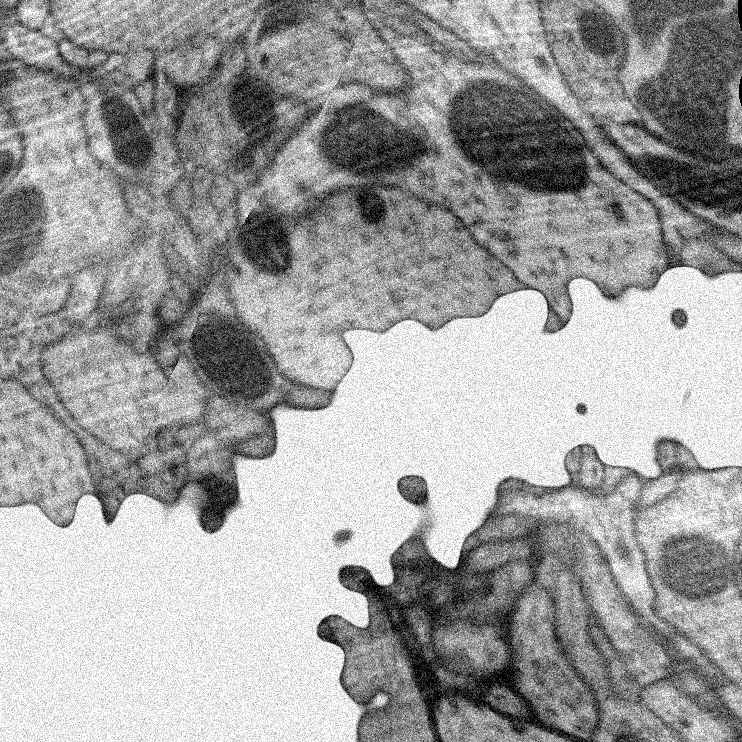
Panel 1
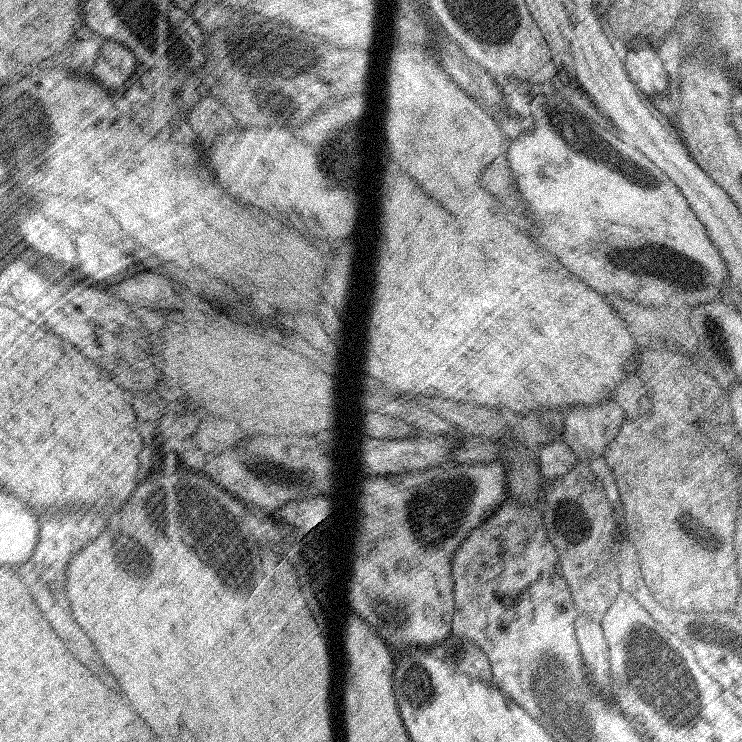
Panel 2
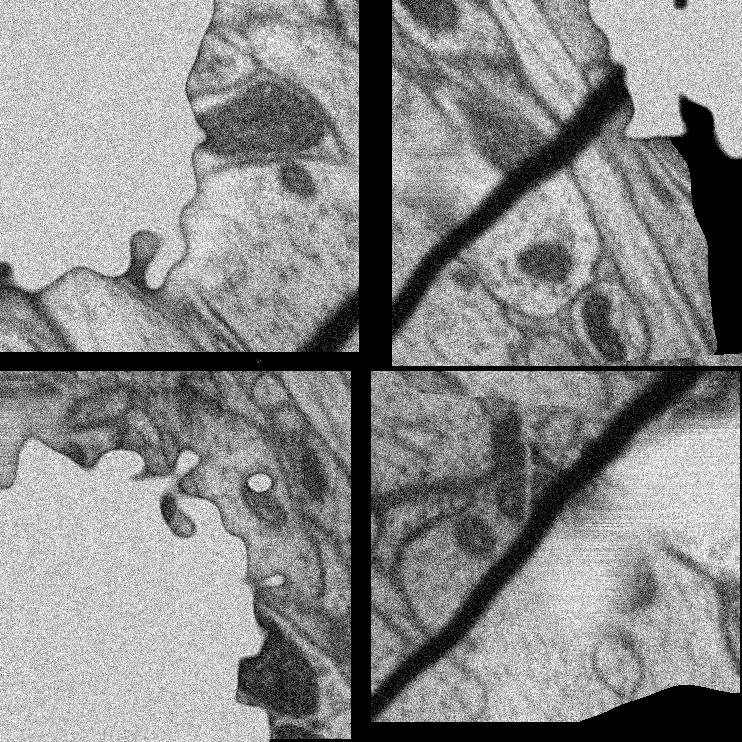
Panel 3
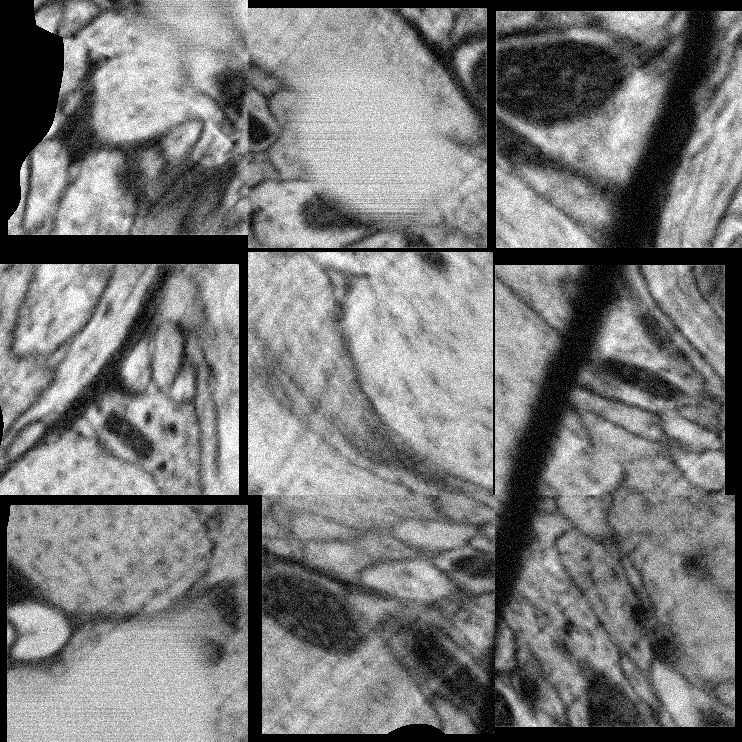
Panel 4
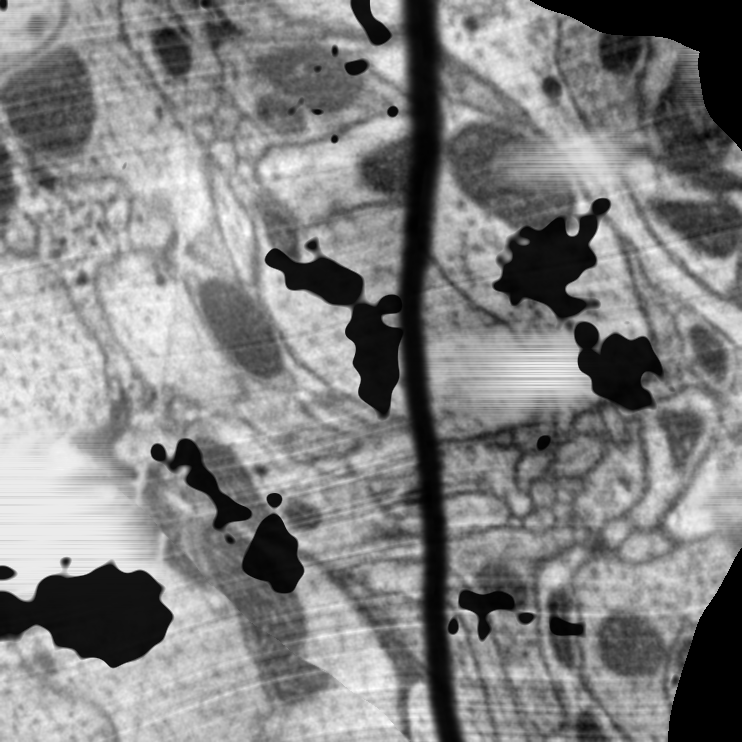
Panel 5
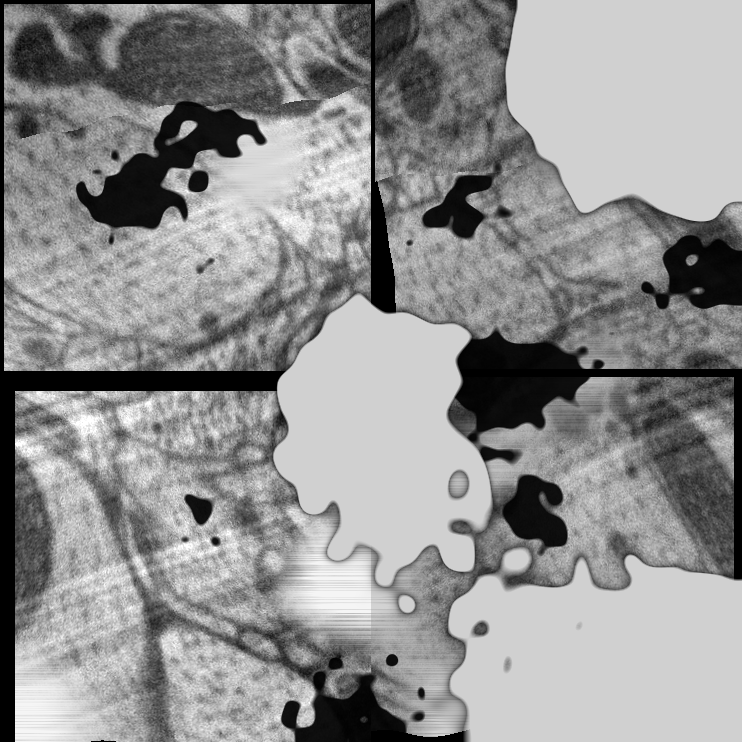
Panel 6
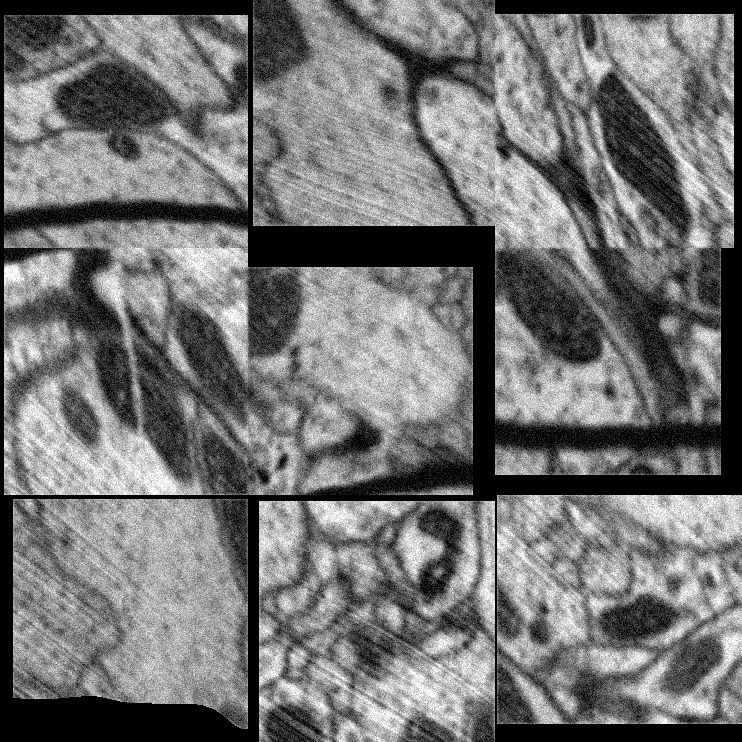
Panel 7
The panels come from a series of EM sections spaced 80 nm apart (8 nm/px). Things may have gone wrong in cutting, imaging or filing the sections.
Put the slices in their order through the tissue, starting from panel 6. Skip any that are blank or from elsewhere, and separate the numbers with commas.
6, 1, 5, 7, 3, 2, 4

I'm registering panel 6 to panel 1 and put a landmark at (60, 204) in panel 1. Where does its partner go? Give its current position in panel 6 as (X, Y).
(462, 58)

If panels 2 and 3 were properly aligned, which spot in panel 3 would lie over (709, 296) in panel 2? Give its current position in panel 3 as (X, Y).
(591, 285)

